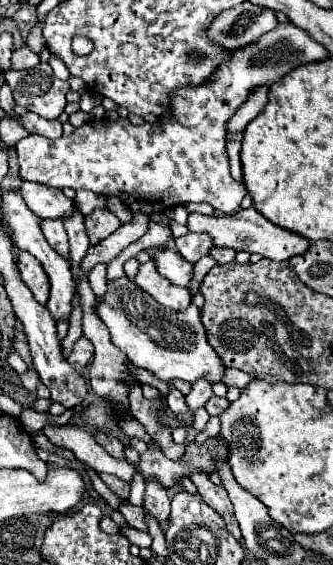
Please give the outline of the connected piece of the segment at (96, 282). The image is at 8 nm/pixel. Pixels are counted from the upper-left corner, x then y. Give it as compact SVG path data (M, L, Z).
M98 264L88 276L90 287L96 295L96 299L101 299L107 291L106 264Z

